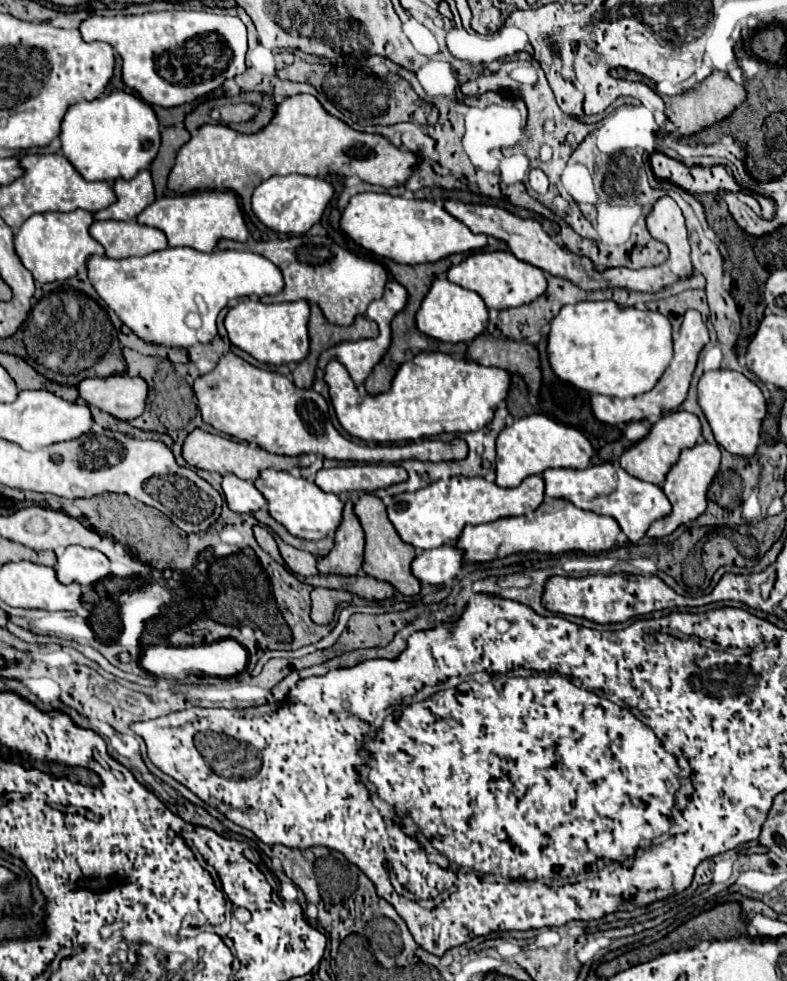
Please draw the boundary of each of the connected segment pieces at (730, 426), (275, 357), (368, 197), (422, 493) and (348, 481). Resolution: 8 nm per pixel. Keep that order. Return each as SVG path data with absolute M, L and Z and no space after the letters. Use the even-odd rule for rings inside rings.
M717 369L703 373L697 391L699 391L699 405L713 429L715 441L733 455L751 457L757 451L761 437L761 421L767 413L761 389L755 383L751 383L743 373Z
M249 299L249 301L239 301L235 307L229 309L223 325L227 329L229 341L241 351L249 353L261 363L285 365L285 363L303 361L307 357L307 351L309 351L307 321L309 321L307 301L265 305L257 299Z
M364 192L353 195L341 215L339 227L363 249L405 265L433 263L453 253L477 251L487 243L485 235L473 235L469 227L451 217L441 205L388 193Z
M531 475L523 479L519 487L503 489L483 477L451 477L447 481L435 481L425 489L413 493L399 493L387 505L389 521L393 523L397 535L413 545L417 551L435 549L453 543L465 525L489 523L499 517L525 515L537 509L543 501L543 481L541 475Z
M345 465L333 469L321 469L315 475L315 485L327 493L347 491L377 491L405 479L405 471L399 465Z

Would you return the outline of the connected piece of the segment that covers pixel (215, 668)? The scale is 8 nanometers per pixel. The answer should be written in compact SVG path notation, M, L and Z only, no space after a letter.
M221 639L211 644L174 647L171 645L155 645L143 651L139 665L157 677L167 677L170 680L183 680L189 673L205 673L213 677L233 677L241 673L247 665L247 651L243 645L233 639Z

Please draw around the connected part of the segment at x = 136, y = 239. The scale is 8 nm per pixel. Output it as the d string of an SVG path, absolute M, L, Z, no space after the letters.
M93 221L89 233L105 247L105 255L111 259L149 255L167 247L165 233L137 221Z

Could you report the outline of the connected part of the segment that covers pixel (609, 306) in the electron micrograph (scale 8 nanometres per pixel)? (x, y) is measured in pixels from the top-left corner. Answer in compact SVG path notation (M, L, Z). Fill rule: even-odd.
M583 301L565 305L551 321L547 357L553 373L587 391L609 397L635 397L653 389L671 357L671 323L655 311L617 307L613 301Z

